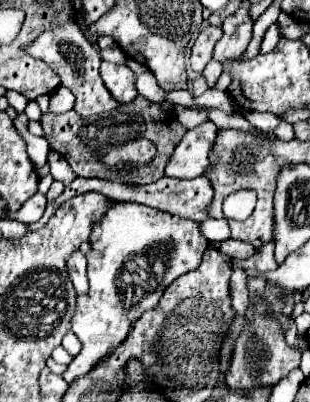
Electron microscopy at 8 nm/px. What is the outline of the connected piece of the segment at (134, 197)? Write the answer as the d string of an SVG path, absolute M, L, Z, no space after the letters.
M77 176L67 188L65 192L60 194L56 199L48 201L45 212L41 219L35 224L29 224L29 232L35 232L42 228L53 216L53 212L56 212L57 208L67 200L67 198L73 198L77 194L85 194L85 192L99 192L111 200L117 200L117 202L137 202L137 204L145 204L145 206L151 206L151 208L157 208L161 212L169 212L169 214L177 214L181 218L189 218L189 220L195 220L195 222L203 222L207 220L207 208L213 200L213 188L209 186L209 180L205 176L197 176L193 180L167 180L167 176L163 176L161 180L157 182L151 182L151 184L145 184L145 186L125 186L121 182L111 182L111 180L99 180L99 178L83 178L83 176Z

